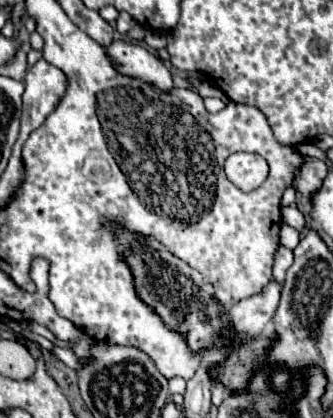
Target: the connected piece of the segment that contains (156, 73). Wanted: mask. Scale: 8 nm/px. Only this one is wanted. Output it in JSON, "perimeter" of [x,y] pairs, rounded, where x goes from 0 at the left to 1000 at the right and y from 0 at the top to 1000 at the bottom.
{"perimeter":[[[345,96],[321,115],[321,124],[339,139],[339,148],[351,153],[351,167],[363,177],[423,187],[423,191],[459,201],[465,211],[477,211],[489,220],[520,211],[508,163],[447,120],[435,120],[411,105],[393,105],[381,96]]]}

